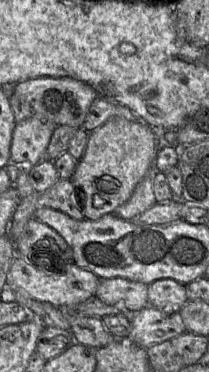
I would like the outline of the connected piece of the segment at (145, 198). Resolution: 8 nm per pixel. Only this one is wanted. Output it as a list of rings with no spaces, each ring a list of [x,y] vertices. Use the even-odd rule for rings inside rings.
[[[153,164],[135,187],[132,196],[112,214],[126,221],[131,221],[155,205],[157,201],[153,191],[153,180],[158,172]]]

